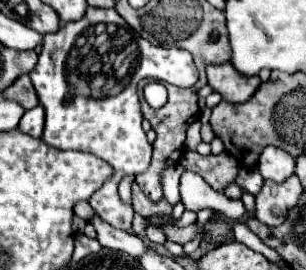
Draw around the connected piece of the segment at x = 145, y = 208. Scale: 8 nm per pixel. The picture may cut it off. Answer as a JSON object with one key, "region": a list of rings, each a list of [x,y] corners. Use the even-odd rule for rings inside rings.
{"region":[[[133,183],[133,209],[135,209],[135,213],[139,213],[143,217],[149,217],[153,213],[163,213],[167,217],[171,213],[171,207],[165,199],[161,199],[159,203],[153,203],[149,197],[143,195],[143,191],[139,189],[137,183]]]}

